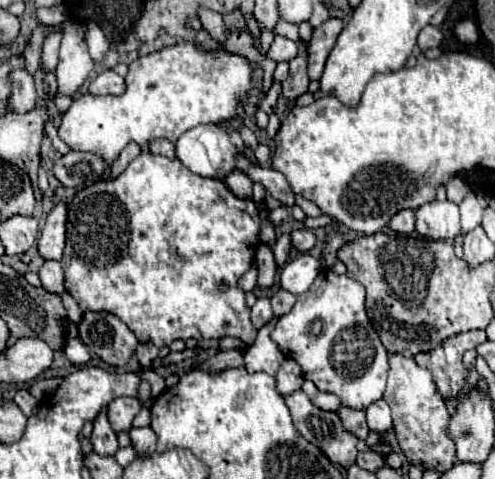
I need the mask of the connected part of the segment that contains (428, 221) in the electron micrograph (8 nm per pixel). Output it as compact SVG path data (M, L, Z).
M431 202L415 212L417 232L429 240L453 240L461 234L459 206L445 202Z

